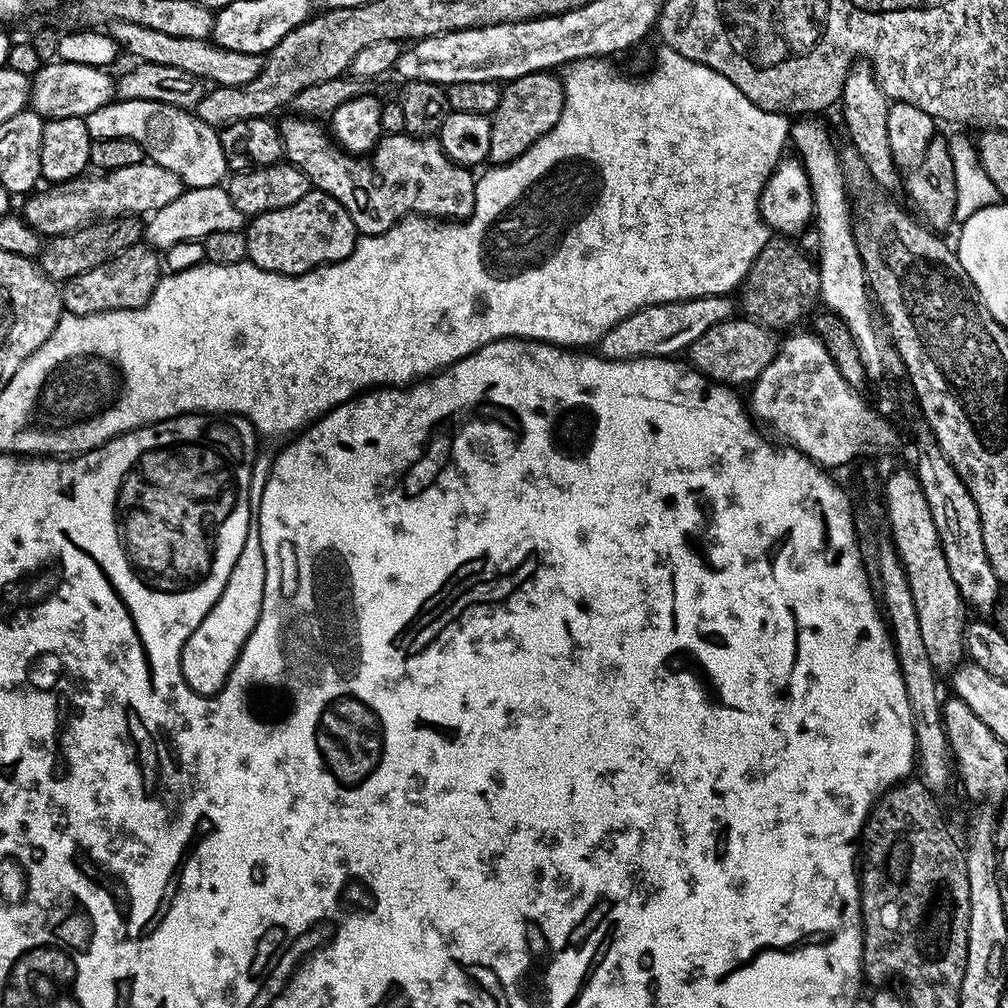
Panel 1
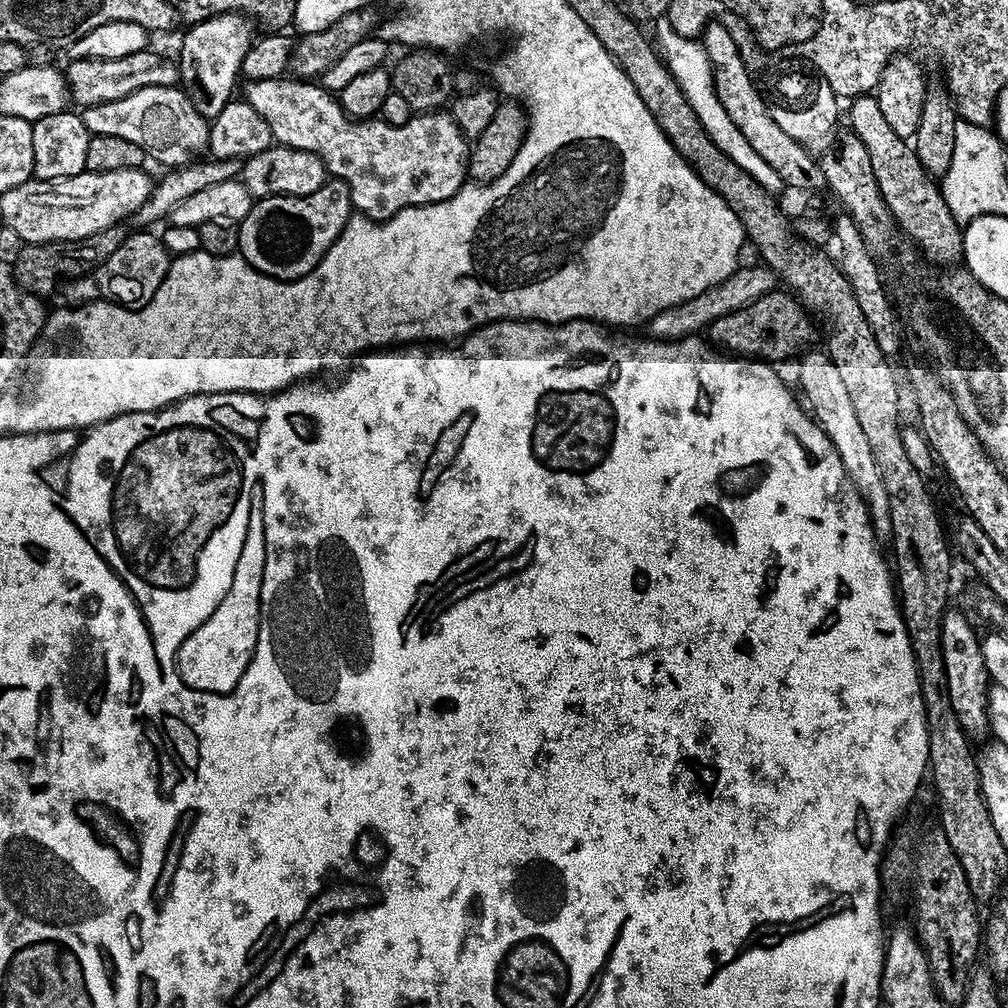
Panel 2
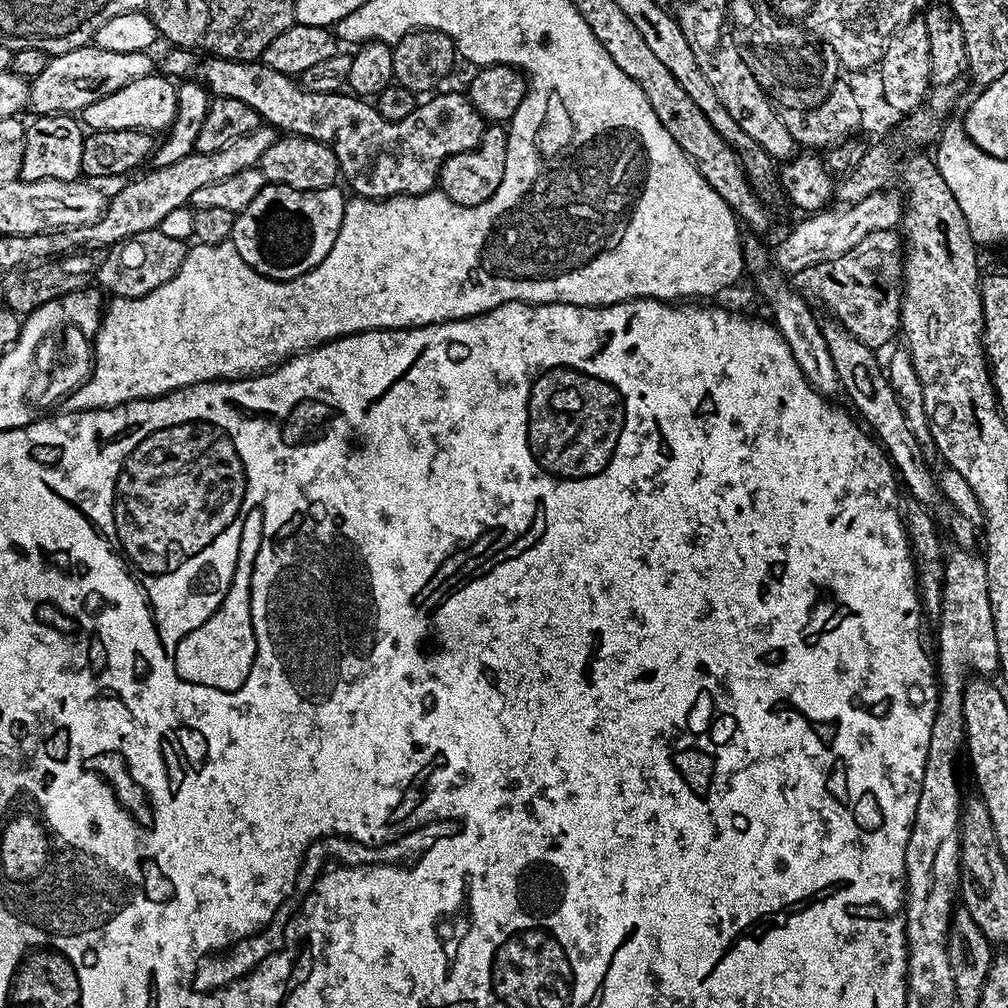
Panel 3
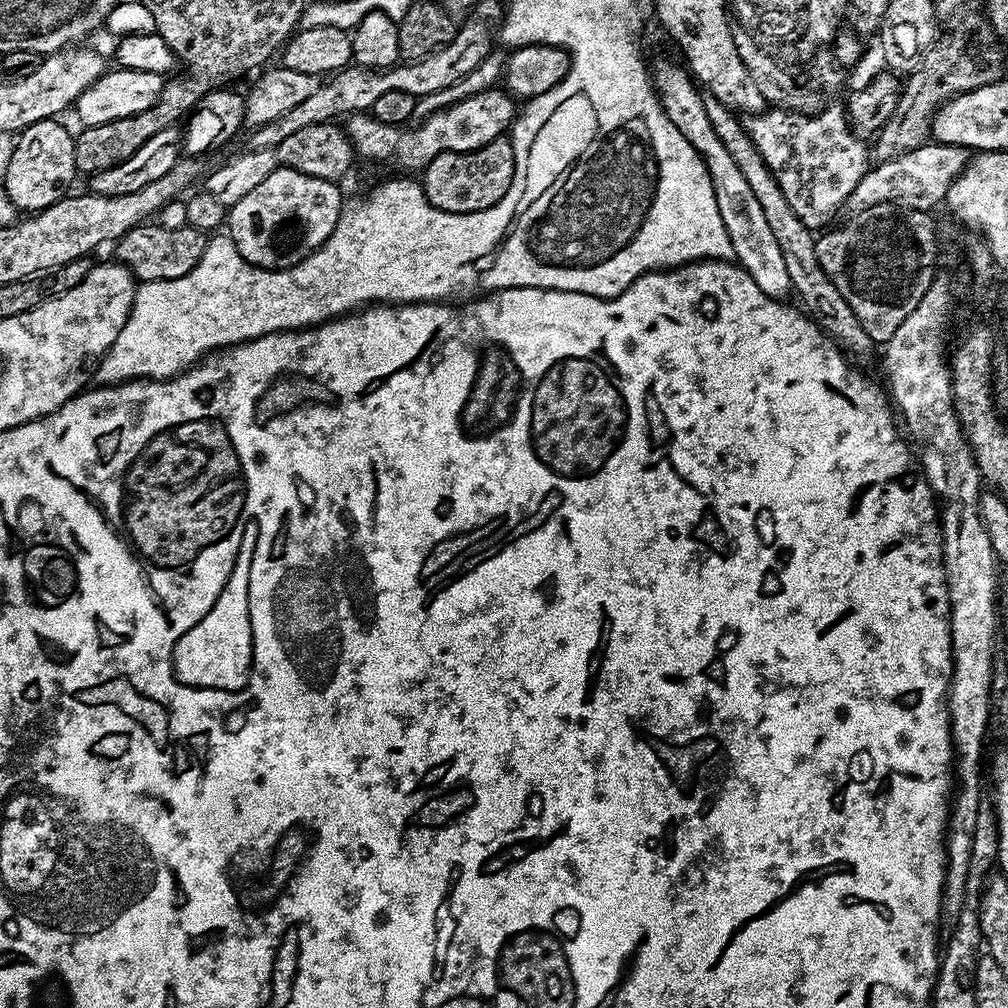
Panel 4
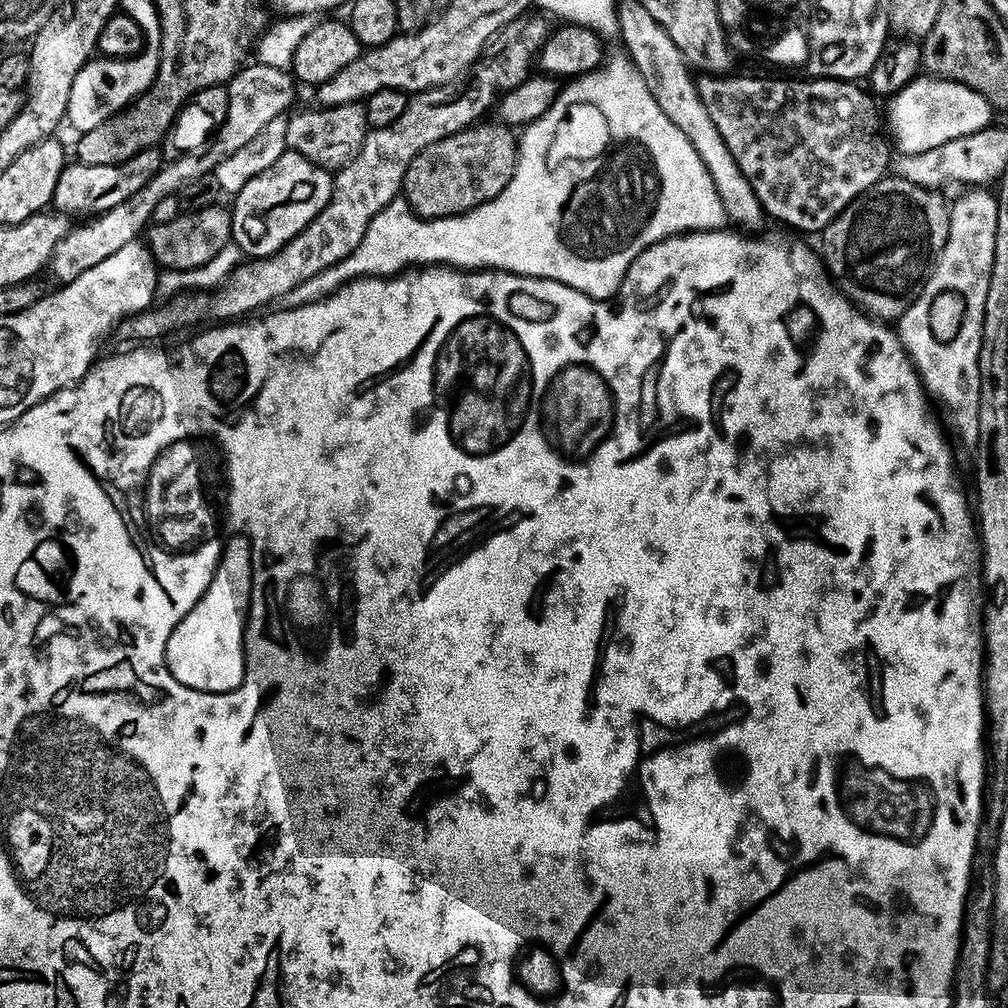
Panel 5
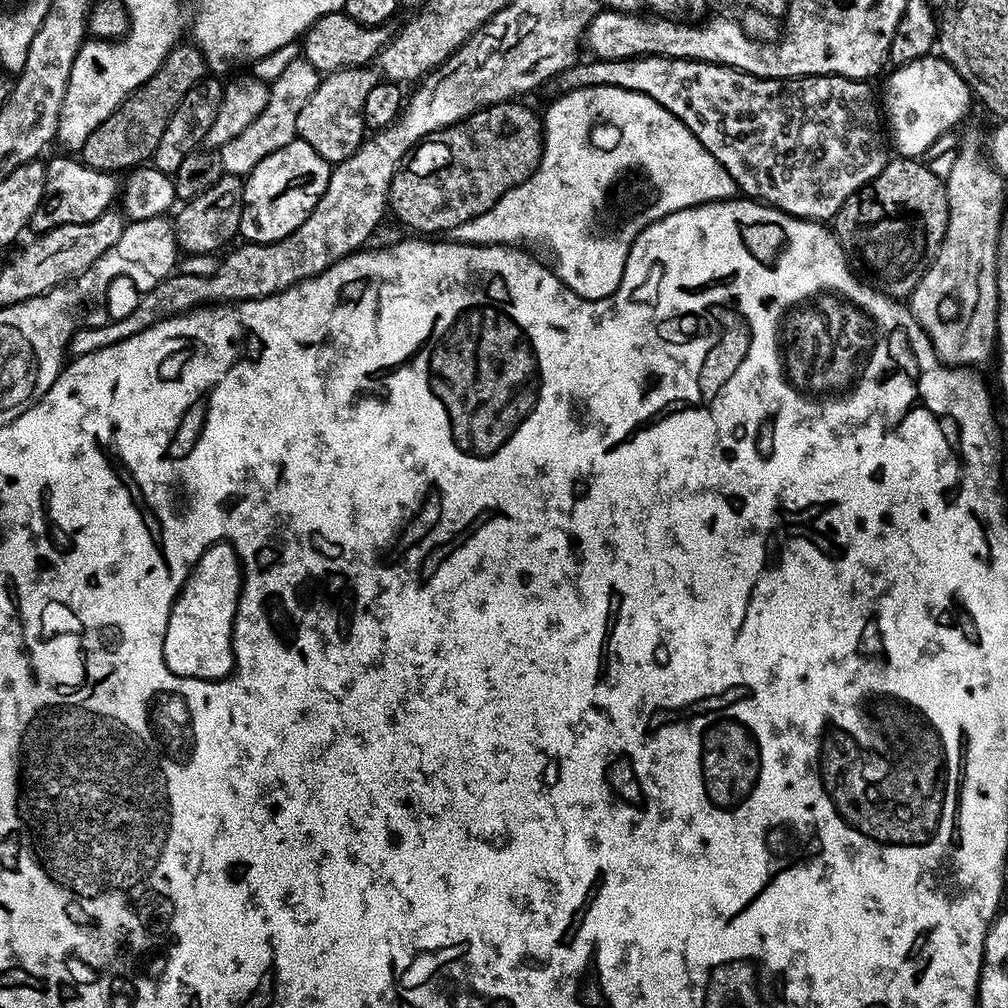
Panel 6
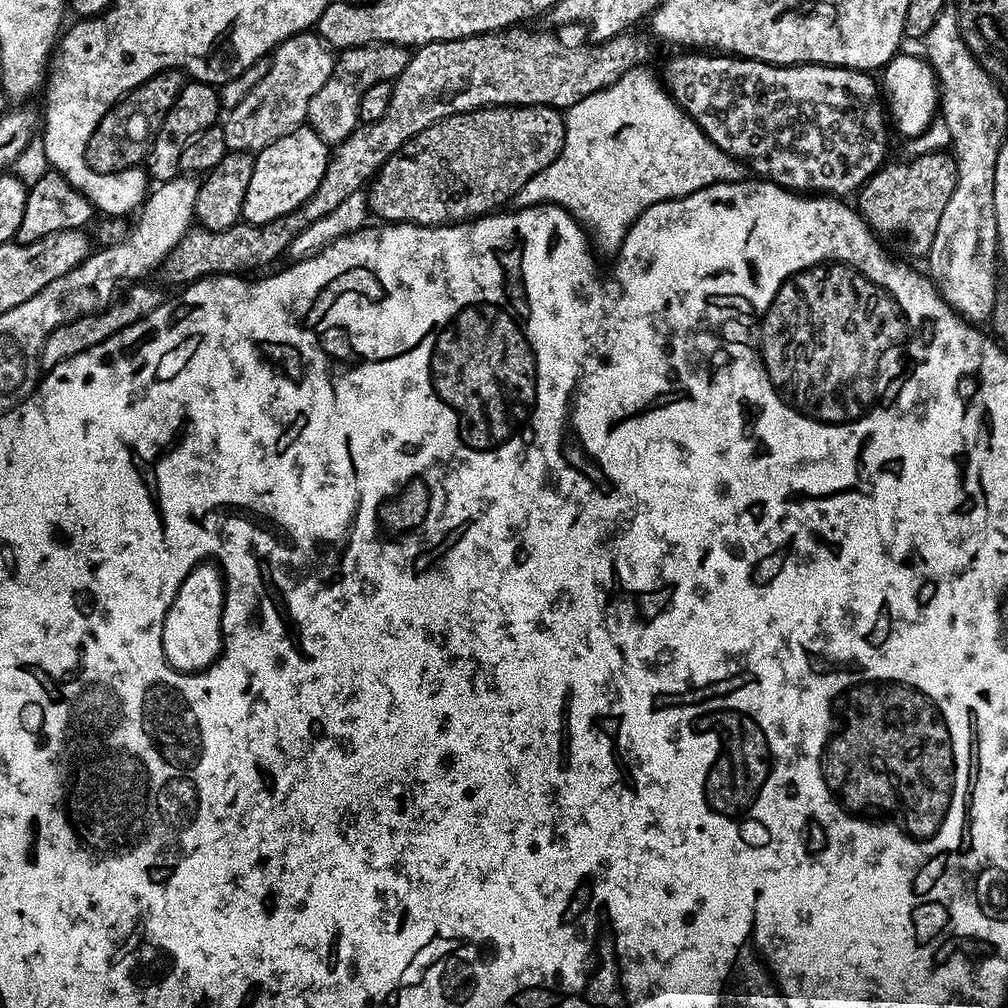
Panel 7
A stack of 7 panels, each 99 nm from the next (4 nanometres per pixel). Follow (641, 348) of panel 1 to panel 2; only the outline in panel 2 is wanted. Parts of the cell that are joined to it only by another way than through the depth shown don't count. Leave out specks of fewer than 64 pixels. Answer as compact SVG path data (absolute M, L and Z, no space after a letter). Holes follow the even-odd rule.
M759 266L760 268L744 268L737 267L736 271L730 274L730 278L726 278L722 282L718 282L714 286L710 286L710 290L702 290L702 294L698 294L694 298L690 298L686 302L682 302L678 306L670 306L666 310L662 310L646 325L647 335L653 340L685 340L687 336L696 336L703 333L718 318L722 318L722 314L730 314L734 310L742 310L742 306L750 306L752 302L757 302L762 295L773 291L777 287L778 280L771 268L767 266Z

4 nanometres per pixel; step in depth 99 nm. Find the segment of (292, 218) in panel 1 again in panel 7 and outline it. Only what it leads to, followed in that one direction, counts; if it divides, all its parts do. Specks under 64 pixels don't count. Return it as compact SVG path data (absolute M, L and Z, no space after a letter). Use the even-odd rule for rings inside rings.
M301 126L286 134L286 138L278 138L278 142L270 142L261 152L254 156L254 174L250 174L250 186L246 186L243 219L250 224L269 224L291 212L297 212L307 200L318 190L318 184L326 174L330 146L314 129Z

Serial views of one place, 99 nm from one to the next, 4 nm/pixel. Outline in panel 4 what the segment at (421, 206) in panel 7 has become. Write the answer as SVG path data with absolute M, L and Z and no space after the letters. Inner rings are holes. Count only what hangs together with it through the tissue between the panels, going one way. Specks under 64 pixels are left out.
M507 135L494 138L477 152L443 152L424 168L422 183L428 201L438 210L466 214L494 206L510 190L514 178L514 150Z

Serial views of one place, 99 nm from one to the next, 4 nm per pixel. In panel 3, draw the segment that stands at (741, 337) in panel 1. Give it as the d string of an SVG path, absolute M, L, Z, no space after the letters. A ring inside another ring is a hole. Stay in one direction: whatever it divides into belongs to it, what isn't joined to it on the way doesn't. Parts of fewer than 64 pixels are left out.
M884 229L882 231L872 231L862 240L858 242L858 246L852 247L842 254L839 258L834 259L830 262L819 263L817 266L806 267L805 270L793 273L789 277L789 285L791 289L797 294L801 295L804 300L807 300L810 304L816 303L816 301L824 304L831 312L829 312L839 323L843 325L848 332L854 334L864 344L870 346L874 350L881 350L895 335L897 337L898 329L900 325L900 308L903 300L902 280L903 277L903 253L904 253L904 242L901 235L895 229Z

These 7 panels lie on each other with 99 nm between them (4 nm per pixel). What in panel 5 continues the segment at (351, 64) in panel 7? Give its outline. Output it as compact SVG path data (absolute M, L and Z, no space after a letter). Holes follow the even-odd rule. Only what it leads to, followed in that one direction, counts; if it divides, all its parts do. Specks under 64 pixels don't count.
M363 103L343 104L322 108L311 106L305 112L293 111L286 126L286 146L289 152L297 152L320 168L339 170L352 161L362 150L362 142L370 131Z

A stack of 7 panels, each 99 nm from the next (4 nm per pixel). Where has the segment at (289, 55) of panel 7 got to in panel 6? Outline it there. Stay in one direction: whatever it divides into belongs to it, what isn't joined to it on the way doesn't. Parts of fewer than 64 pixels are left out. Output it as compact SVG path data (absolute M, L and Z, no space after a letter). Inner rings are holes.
M297 58L290 62L286 70L282 70L282 74L278 74L278 78L271 81L268 101L262 114L258 114L258 118L254 118L254 122L250 122L246 130L230 138L230 142L226 142L218 149L225 173L229 176L247 177L248 173L254 170L254 166L262 162L262 158L274 154L274 150L282 150L282 146L297 139L298 113L302 106L306 106L306 102L310 102L310 94L318 90L321 79L321 73L317 72L314 66L310 66L308 60Z

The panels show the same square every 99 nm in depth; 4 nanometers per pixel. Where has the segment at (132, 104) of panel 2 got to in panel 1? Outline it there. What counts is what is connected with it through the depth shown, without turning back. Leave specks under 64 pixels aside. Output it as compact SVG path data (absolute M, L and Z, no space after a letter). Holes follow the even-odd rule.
M126 100L113 102L83 117L93 140L130 138L142 146L145 157L166 170L174 170L189 188L215 188L225 183L229 175L228 155L220 141L220 132L202 122L187 108L162 102Z

